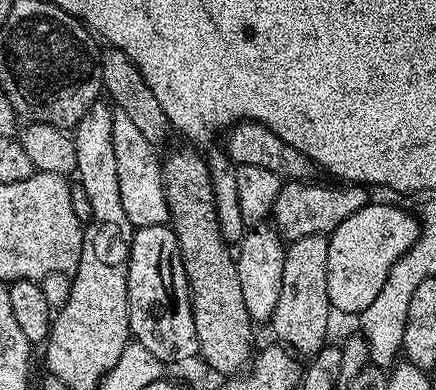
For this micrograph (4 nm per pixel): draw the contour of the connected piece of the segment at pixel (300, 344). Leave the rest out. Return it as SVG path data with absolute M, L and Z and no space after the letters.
M323 234L302 236L302 240L287 243L282 264L282 293L278 298L278 308L274 312L270 329L276 333L275 341L300 356L311 356L318 353L329 341L328 321L334 317L326 292L326 256L328 239Z

